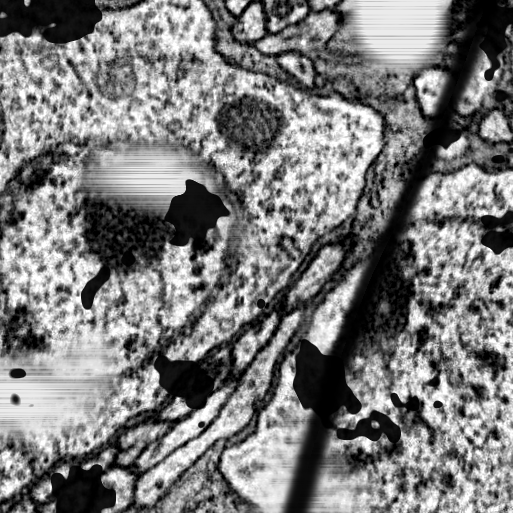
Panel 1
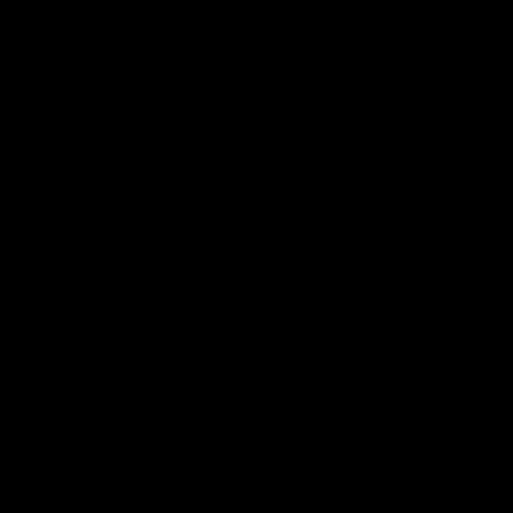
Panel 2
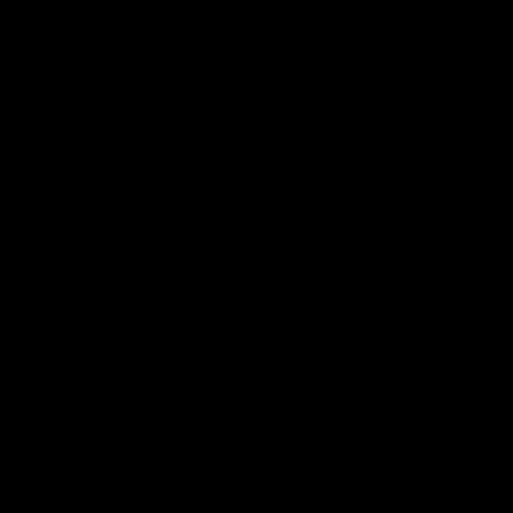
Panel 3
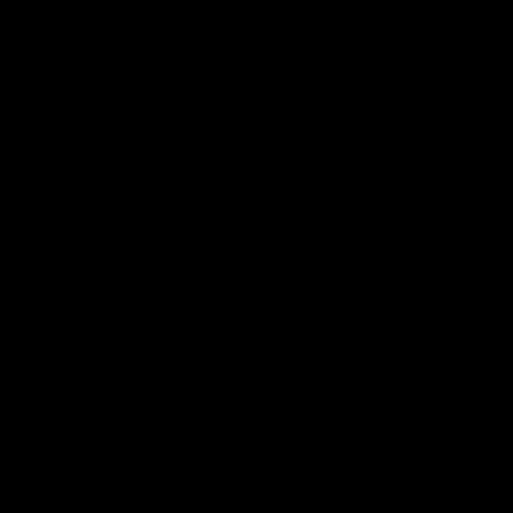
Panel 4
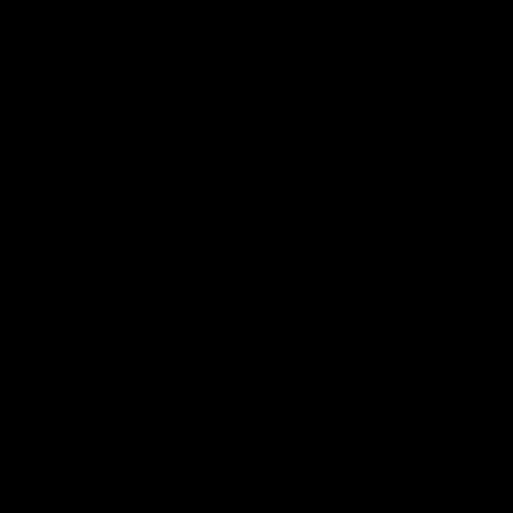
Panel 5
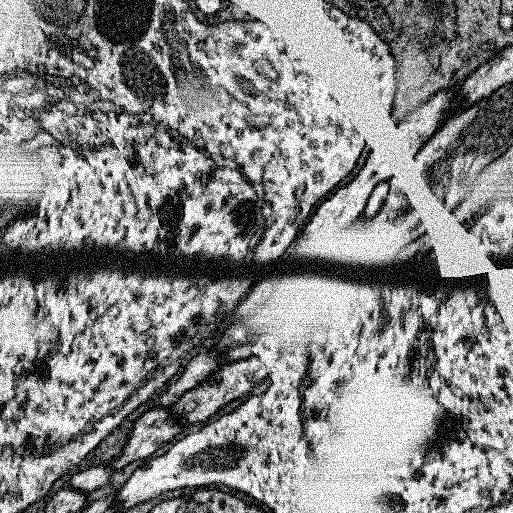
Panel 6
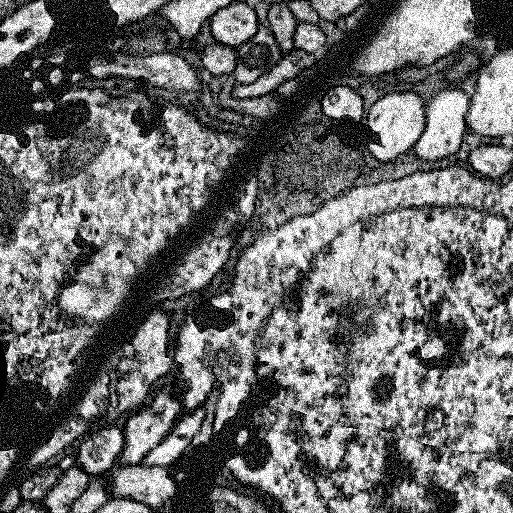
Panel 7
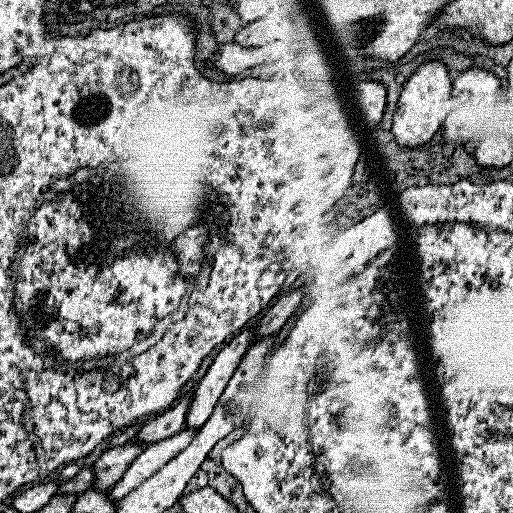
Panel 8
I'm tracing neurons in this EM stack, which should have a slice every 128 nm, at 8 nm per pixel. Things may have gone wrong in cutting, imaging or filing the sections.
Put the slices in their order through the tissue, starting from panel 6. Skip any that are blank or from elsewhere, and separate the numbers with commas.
6, 1, 8, 7

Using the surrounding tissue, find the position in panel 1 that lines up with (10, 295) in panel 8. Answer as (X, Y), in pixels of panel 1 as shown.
(7, 292)

